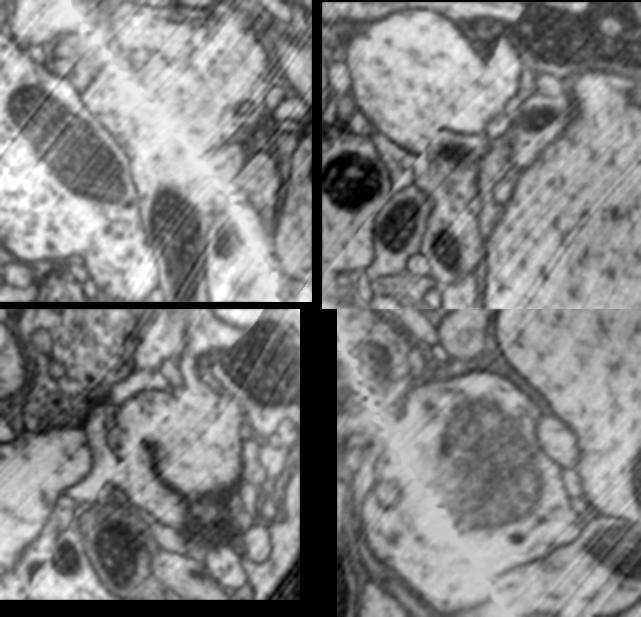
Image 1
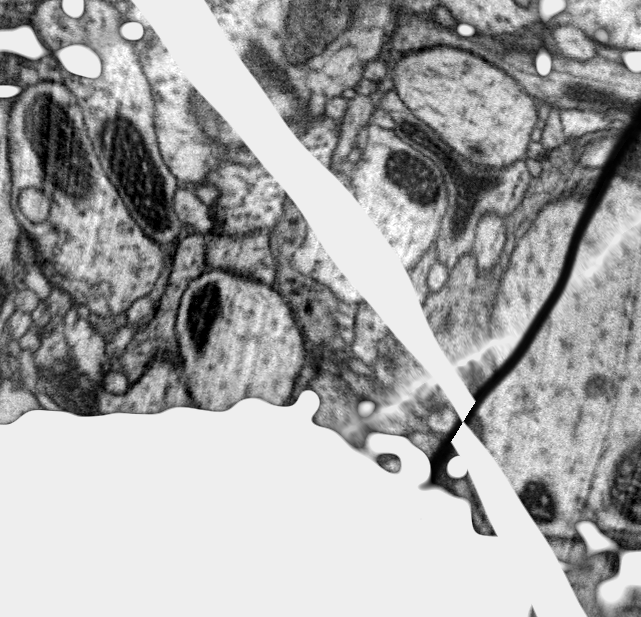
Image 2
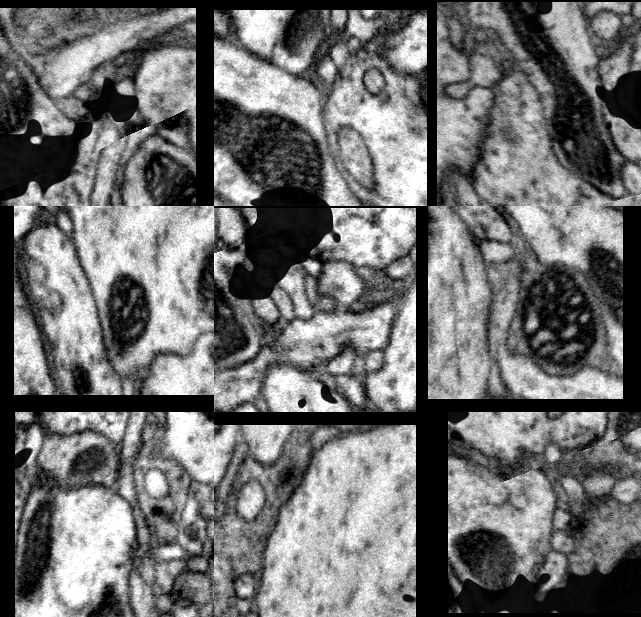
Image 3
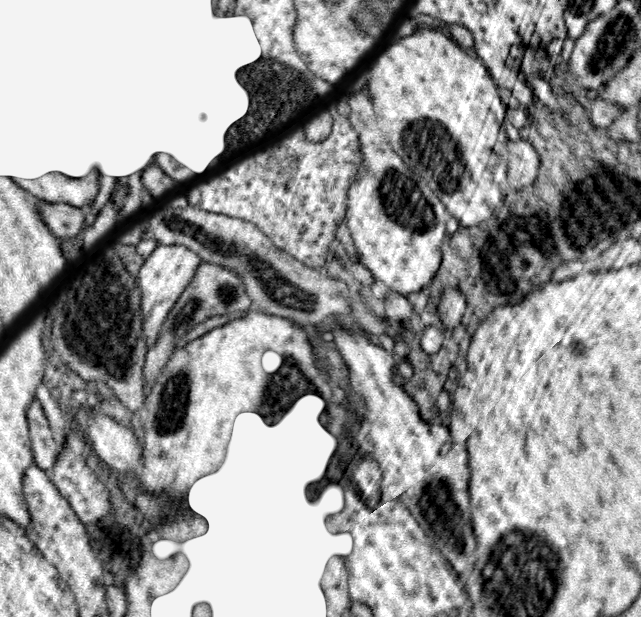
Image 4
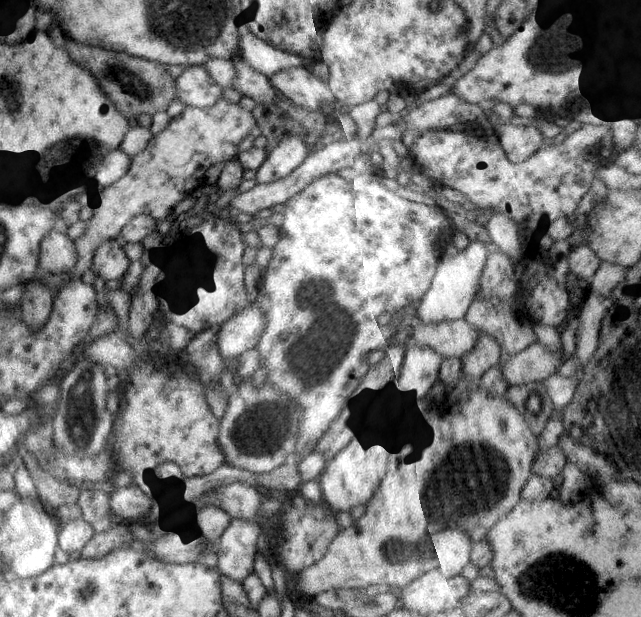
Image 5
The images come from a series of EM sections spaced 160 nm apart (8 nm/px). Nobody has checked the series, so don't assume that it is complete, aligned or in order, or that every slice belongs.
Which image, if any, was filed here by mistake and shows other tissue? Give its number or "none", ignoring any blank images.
5

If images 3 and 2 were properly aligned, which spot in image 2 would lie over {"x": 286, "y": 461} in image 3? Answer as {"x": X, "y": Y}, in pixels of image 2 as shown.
{"x": 505, "y": 248}

